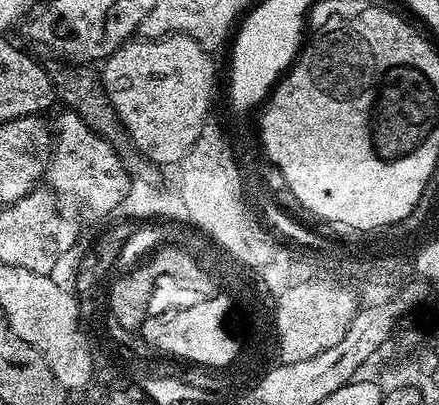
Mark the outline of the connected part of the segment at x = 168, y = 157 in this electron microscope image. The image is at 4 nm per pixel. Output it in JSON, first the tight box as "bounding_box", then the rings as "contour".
{"bounding_box":[101,35,215,164],"contour":[[[165,35],[162,39],[136,38],[118,47],[102,64],[101,82],[107,100],[119,114],[126,138],[131,139],[138,154],[148,164],[182,163],[185,153],[197,141],[203,124],[208,122],[207,110],[211,107],[211,94],[215,91],[215,63],[208,52],[188,35]]]}

